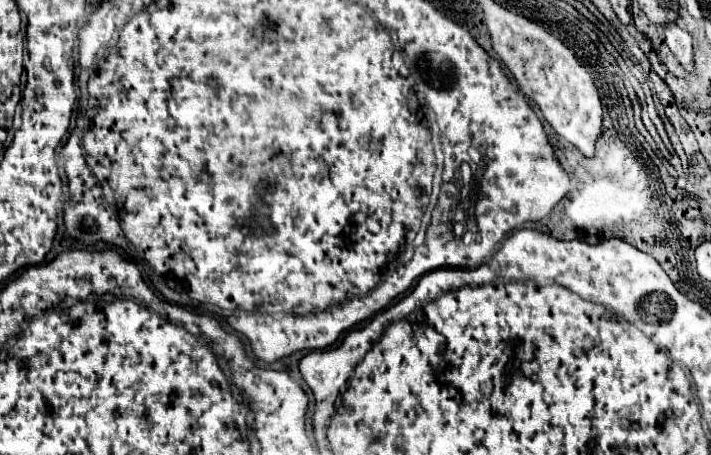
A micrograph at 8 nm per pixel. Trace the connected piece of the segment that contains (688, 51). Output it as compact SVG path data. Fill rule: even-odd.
M670 25L670 27L662 27L664 37L666 37L666 45L670 47L670 51L676 55L676 59L680 61L680 65L688 71L694 73L694 55L692 55L692 37L678 25Z

